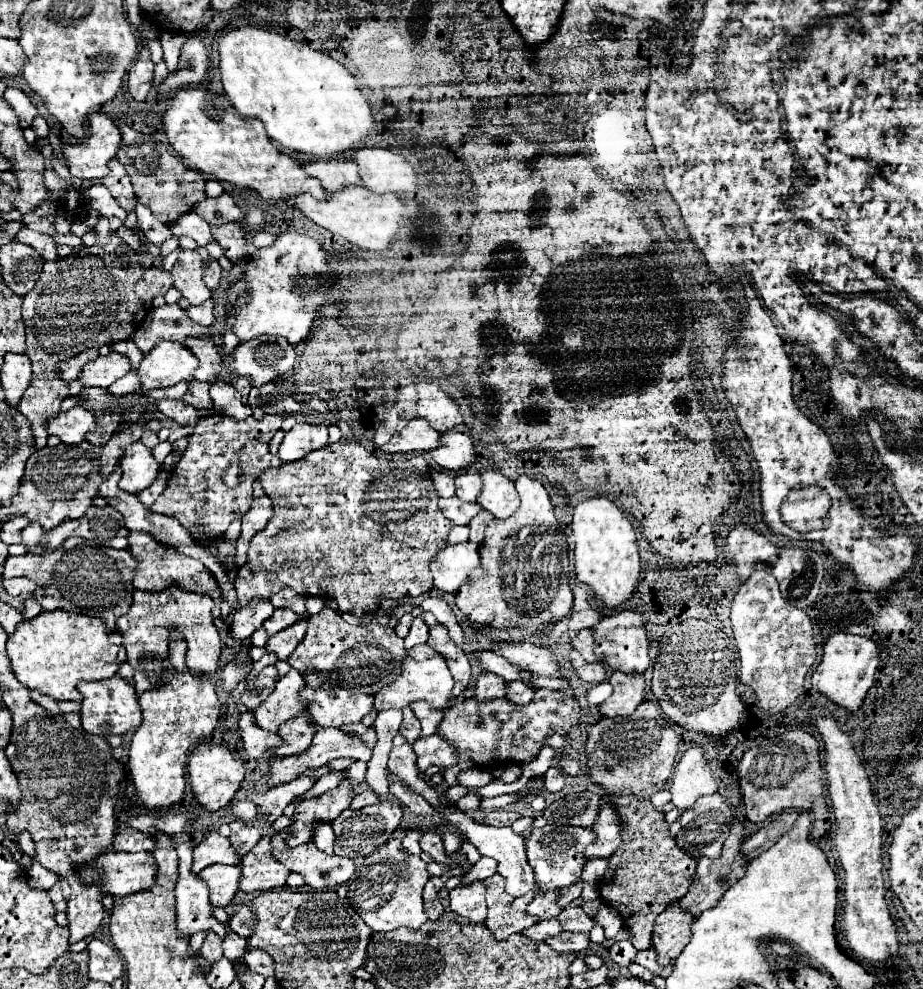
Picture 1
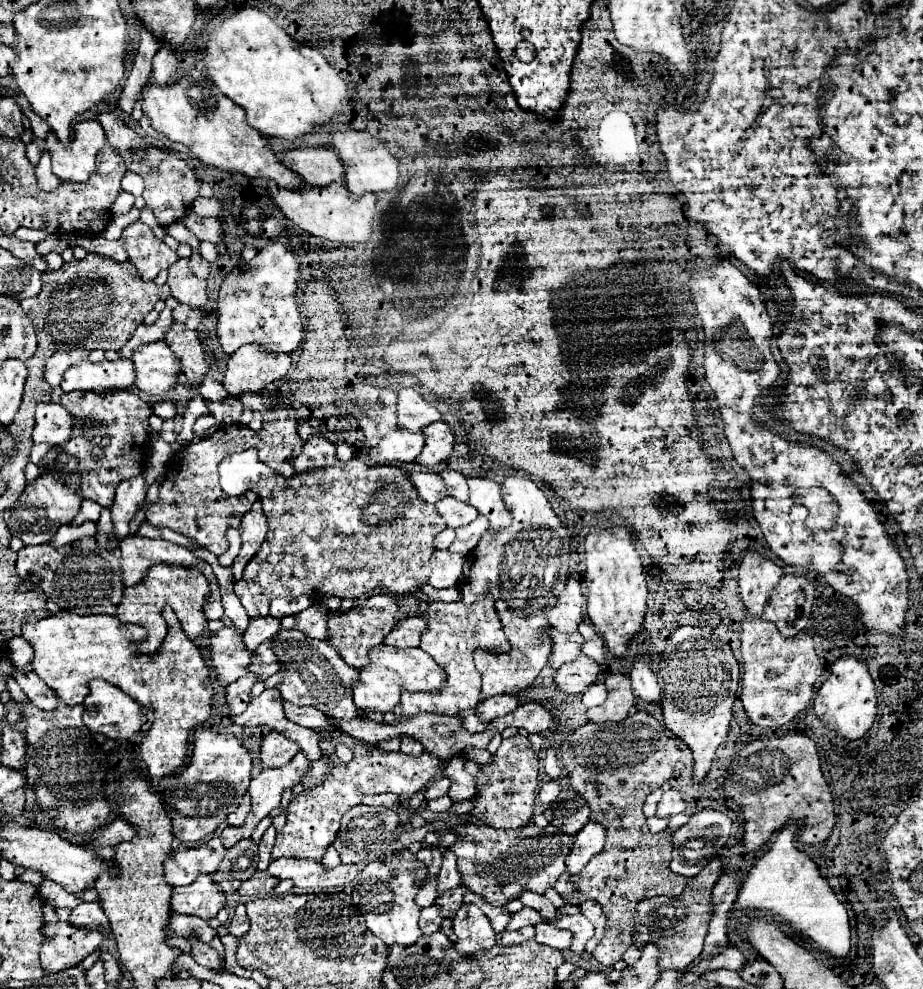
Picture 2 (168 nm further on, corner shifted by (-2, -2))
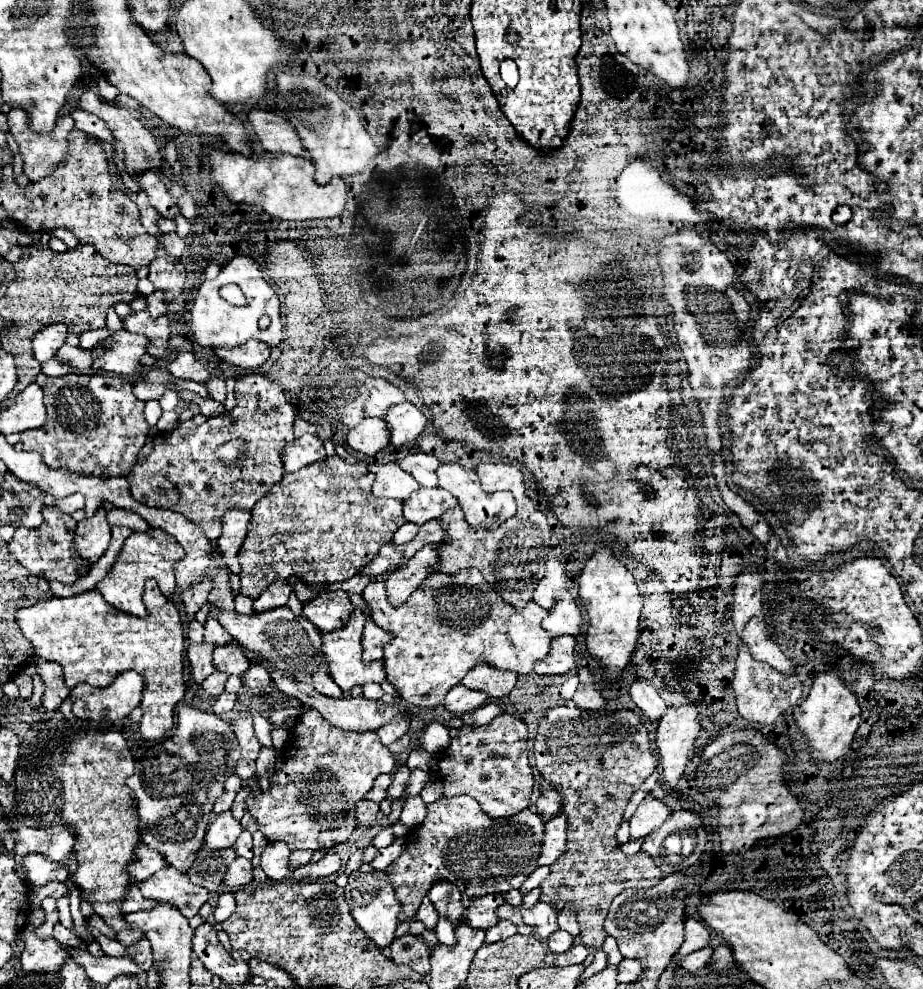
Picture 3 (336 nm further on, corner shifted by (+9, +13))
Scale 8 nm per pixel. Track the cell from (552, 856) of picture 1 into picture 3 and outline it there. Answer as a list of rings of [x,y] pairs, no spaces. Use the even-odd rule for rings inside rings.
[[[471,796],[439,798],[437,802],[427,804],[423,824],[409,830],[401,856],[387,868],[395,896],[403,904],[399,922],[417,912],[421,898],[429,892],[433,880],[437,878],[453,882],[471,898],[505,894],[519,888],[537,868],[541,840],[545,840],[545,822],[529,808],[517,816],[493,820],[481,812],[477,800]]]

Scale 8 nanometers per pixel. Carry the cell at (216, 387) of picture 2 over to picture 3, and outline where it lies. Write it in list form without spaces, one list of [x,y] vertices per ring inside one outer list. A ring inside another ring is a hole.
[[[179,352],[171,360],[171,364],[167,366],[167,370],[175,378],[193,380],[193,382],[209,382],[209,378],[211,378],[211,374],[207,372],[207,368],[191,352]]]

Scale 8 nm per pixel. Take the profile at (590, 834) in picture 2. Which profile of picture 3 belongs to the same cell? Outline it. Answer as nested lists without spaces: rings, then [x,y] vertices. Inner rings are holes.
[[[561,814],[545,824],[545,840],[537,864],[539,866],[553,864],[559,856],[565,854],[565,844],[567,844],[567,820],[565,814]]]

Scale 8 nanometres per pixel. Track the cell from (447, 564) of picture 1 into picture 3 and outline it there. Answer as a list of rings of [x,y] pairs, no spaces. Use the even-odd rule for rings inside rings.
[[[425,544],[405,566],[393,570],[387,578],[387,596],[393,606],[401,604],[429,574],[437,572],[439,544]]]

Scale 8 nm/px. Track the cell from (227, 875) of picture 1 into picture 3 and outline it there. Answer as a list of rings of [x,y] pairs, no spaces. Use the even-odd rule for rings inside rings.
[[[171,866],[143,880],[139,888],[145,898],[173,902],[183,912],[185,918],[195,916],[199,908],[209,900],[209,892],[205,888],[191,884],[185,872],[177,872],[177,868]]]

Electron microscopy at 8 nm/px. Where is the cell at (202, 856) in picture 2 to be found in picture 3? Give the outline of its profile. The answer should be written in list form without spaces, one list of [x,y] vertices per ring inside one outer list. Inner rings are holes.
[[[145,844],[137,846],[135,856],[137,856],[137,860],[129,866],[129,874],[139,882],[153,876],[153,872],[169,866],[169,864],[165,864],[165,856],[161,856],[159,852],[153,852],[153,848],[145,848]]]

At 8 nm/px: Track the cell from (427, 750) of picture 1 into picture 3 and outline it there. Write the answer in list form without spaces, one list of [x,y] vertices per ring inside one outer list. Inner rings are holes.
[[[309,710],[299,716],[281,754],[285,754],[285,768],[273,772],[273,778],[269,780],[271,784],[269,792],[263,792],[257,798],[253,796],[247,798],[247,810],[257,820],[259,832],[263,832],[263,836],[269,842],[281,840],[291,850],[297,848],[321,850],[345,842],[355,830],[355,818],[353,818],[355,802],[361,800],[371,790],[373,780],[379,774],[393,774],[397,770],[395,754],[381,744],[377,732],[349,732],[335,728],[317,710]]]

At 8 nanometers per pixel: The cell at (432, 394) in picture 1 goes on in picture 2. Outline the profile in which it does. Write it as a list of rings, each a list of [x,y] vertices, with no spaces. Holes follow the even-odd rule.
[[[412,387],[398,391],[396,407],[398,407],[398,427],[406,431],[422,431],[422,427],[426,427],[428,423],[442,419],[440,411],[428,401],[424,401],[420,393],[414,391]]]

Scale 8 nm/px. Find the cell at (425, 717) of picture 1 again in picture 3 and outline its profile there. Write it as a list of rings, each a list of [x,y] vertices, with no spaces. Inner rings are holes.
[[[477,568],[461,570],[455,576],[443,572],[431,574],[399,608],[389,604],[384,580],[369,582],[363,598],[373,608],[373,622],[395,634],[383,648],[383,660],[387,680],[407,706],[441,706],[447,692],[481,660],[499,670],[529,674],[535,662],[545,658],[551,648],[551,636],[541,626],[547,610],[533,600],[527,602],[523,612],[513,610],[491,590]]]

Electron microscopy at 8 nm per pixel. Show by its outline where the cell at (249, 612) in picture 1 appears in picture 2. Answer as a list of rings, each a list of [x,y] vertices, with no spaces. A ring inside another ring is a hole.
[[[222,627],[210,633],[210,661],[222,685],[230,685],[248,673],[246,665],[250,663],[250,651],[246,651],[234,627]]]

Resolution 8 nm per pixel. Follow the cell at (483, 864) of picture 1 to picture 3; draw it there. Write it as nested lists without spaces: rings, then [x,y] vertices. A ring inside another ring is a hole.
[[[423,896],[423,902],[421,902],[419,910],[417,910],[417,920],[421,920],[425,924],[425,928],[435,928],[437,918],[439,916],[437,916],[437,910],[433,908],[433,902],[427,896]]]

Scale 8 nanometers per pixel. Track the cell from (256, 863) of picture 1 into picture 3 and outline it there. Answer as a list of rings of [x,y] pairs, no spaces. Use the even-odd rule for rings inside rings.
[[[237,858],[229,864],[227,872],[225,872],[225,878],[223,882],[227,886],[245,886],[245,884],[251,884],[253,882],[253,864],[251,860],[245,860],[245,858]]]

